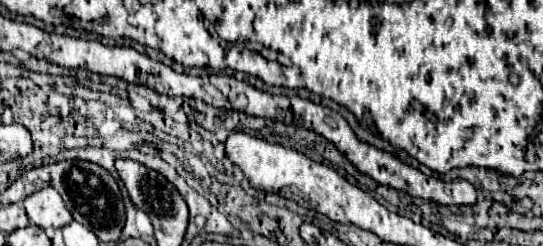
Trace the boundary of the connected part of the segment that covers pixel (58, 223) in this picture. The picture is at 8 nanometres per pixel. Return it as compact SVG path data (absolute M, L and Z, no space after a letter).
M45 187L29 195L25 199L25 209L27 209L29 221L33 221L41 229L47 229L47 227L59 229L73 221L61 195L53 187Z

